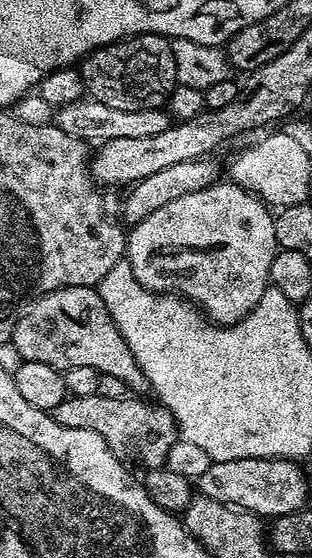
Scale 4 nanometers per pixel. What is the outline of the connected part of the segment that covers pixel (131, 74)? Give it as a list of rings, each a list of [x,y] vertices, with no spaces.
[[[132,35],[120,43],[98,47],[82,60],[81,70],[86,94],[113,109],[132,111],[163,107],[171,90],[177,87],[173,49],[165,35]]]

